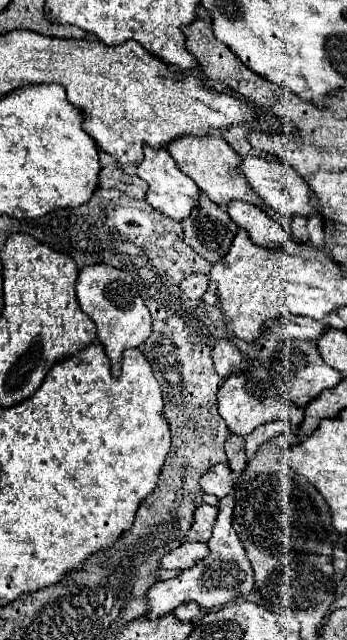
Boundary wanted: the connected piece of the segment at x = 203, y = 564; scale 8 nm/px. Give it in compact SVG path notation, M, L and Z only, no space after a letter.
M234 489L230 495L220 499L218 519L214 523L212 537L208 541L208 549L210 549L208 557L198 561L194 567L184 569L178 577L154 583L146 593L146 605L148 605L146 619L156 621L160 617L166 617L182 603L196 603L202 609L214 609L214 607L218 609L218 607L228 605L240 597L246 597L252 591L254 571L252 571L252 565L242 549L238 535L232 529L232 509L234 509Z

